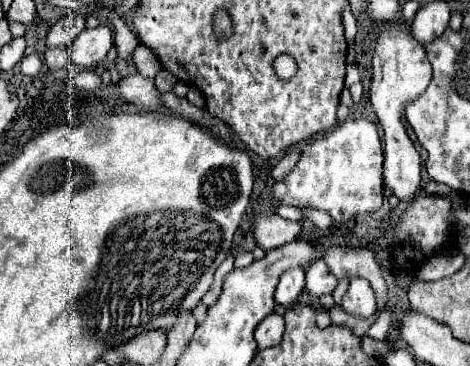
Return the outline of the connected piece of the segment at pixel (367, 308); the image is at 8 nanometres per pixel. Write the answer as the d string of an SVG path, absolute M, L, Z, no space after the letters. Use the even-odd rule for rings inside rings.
M350 279L350 287L348 293L342 299L342 309L350 315L356 317L370 317L376 313L376 299L374 299L374 291L370 287L370 283L366 279Z

